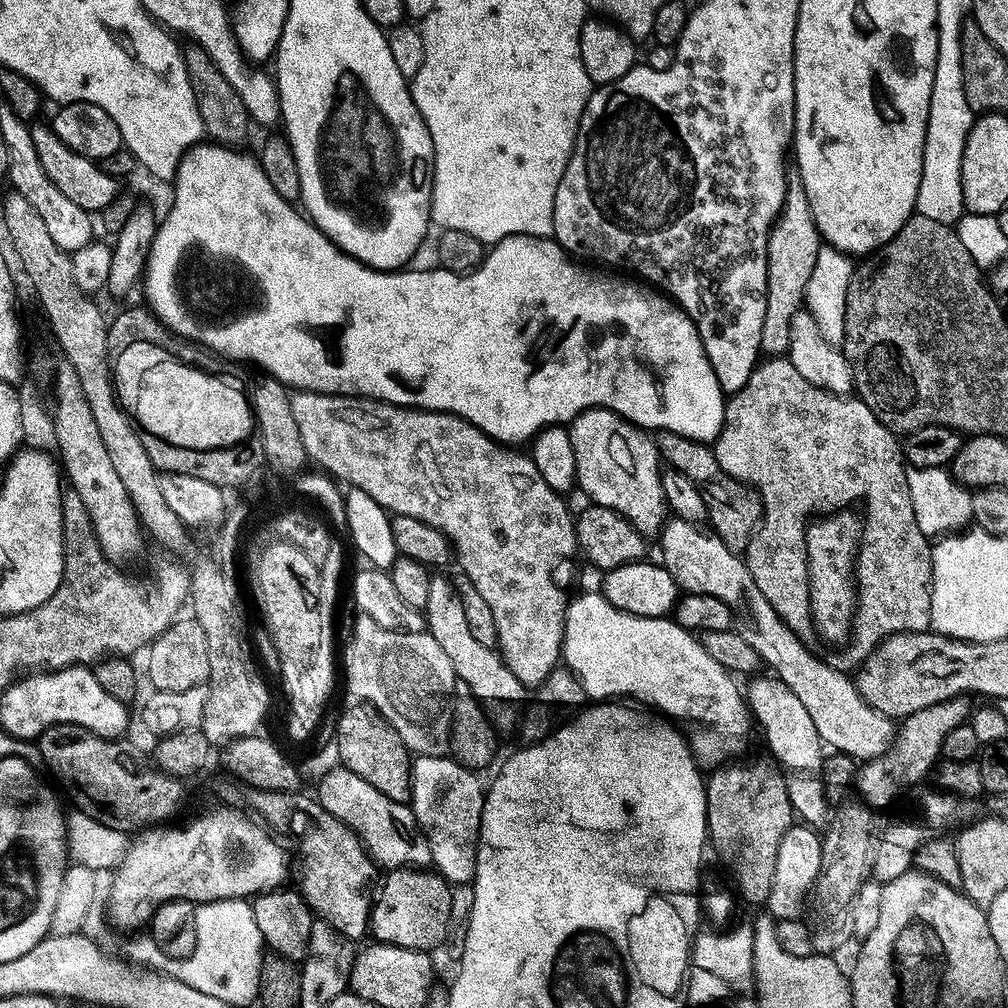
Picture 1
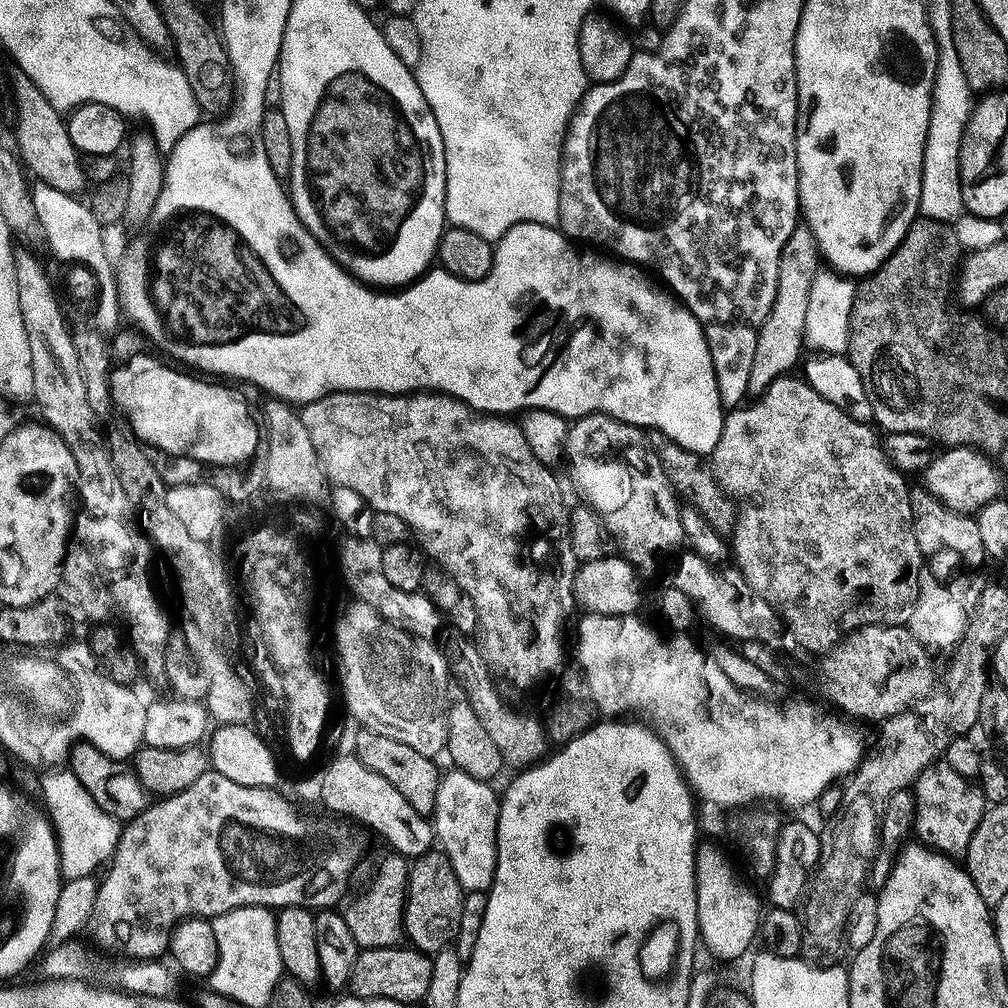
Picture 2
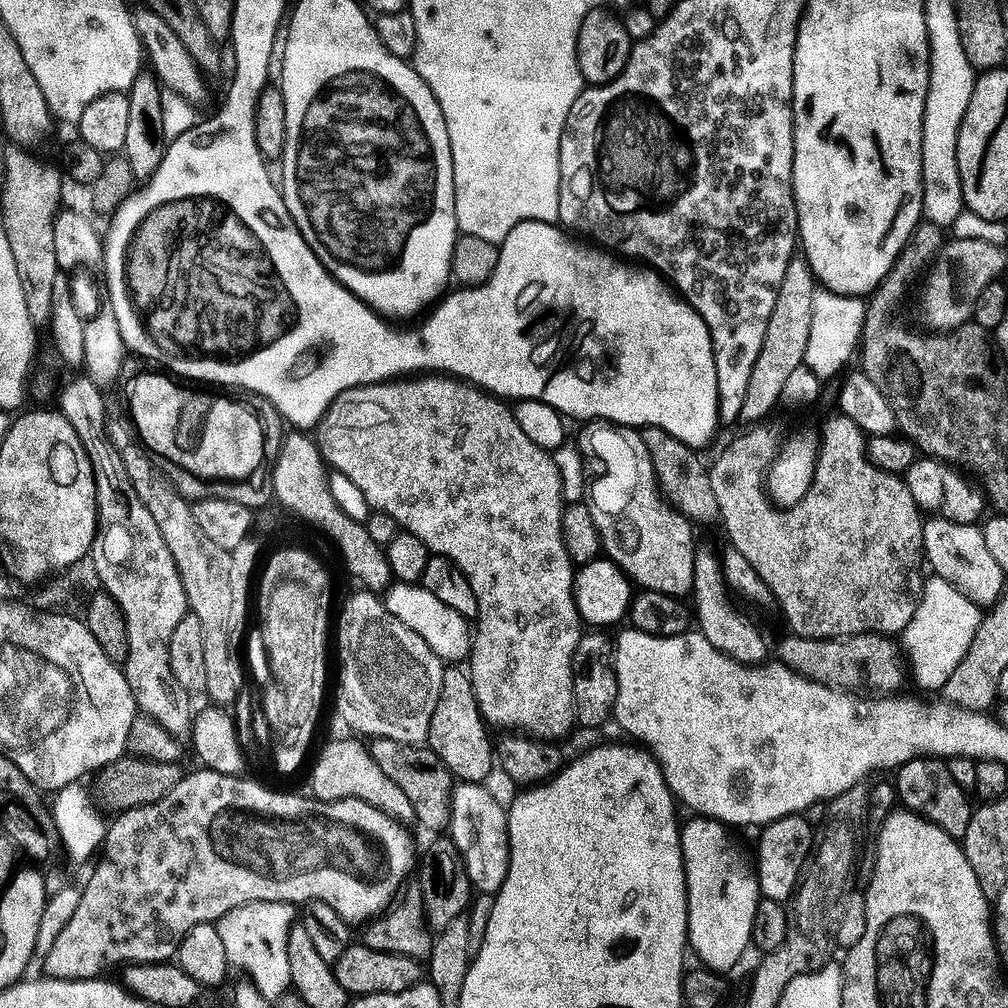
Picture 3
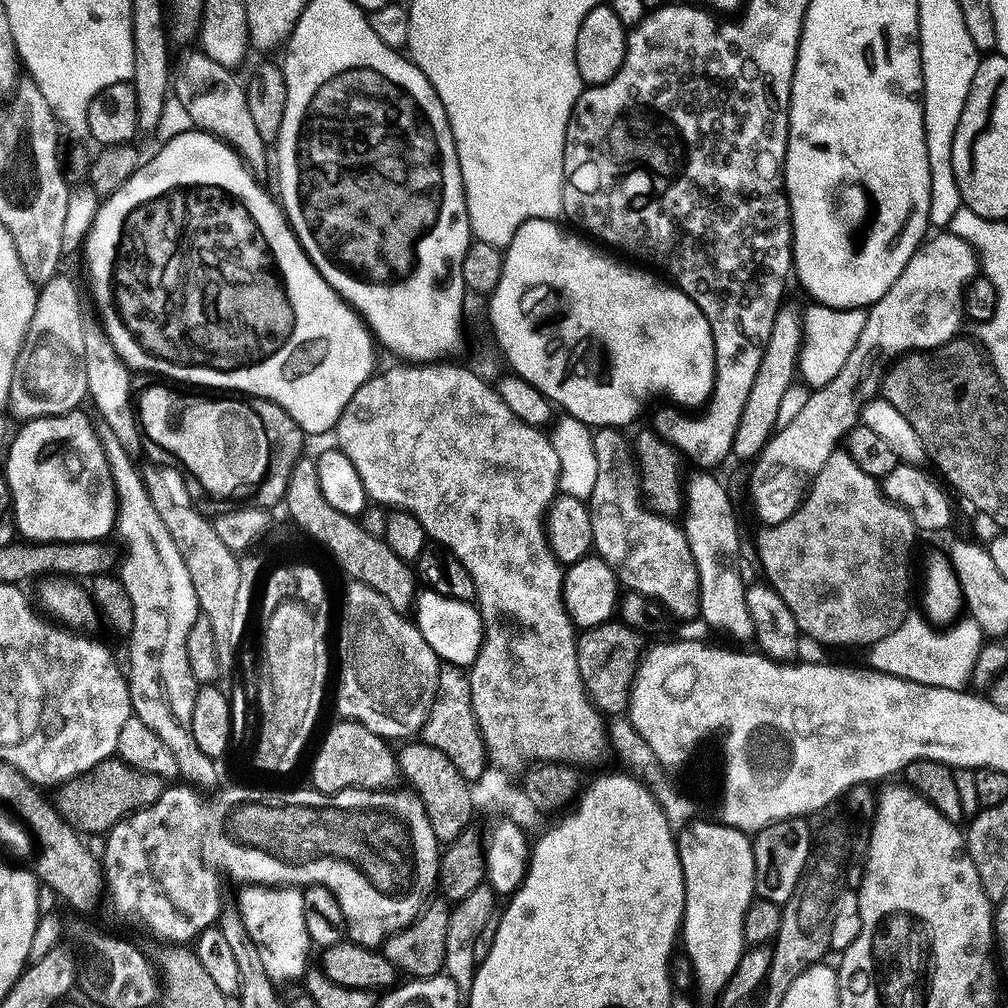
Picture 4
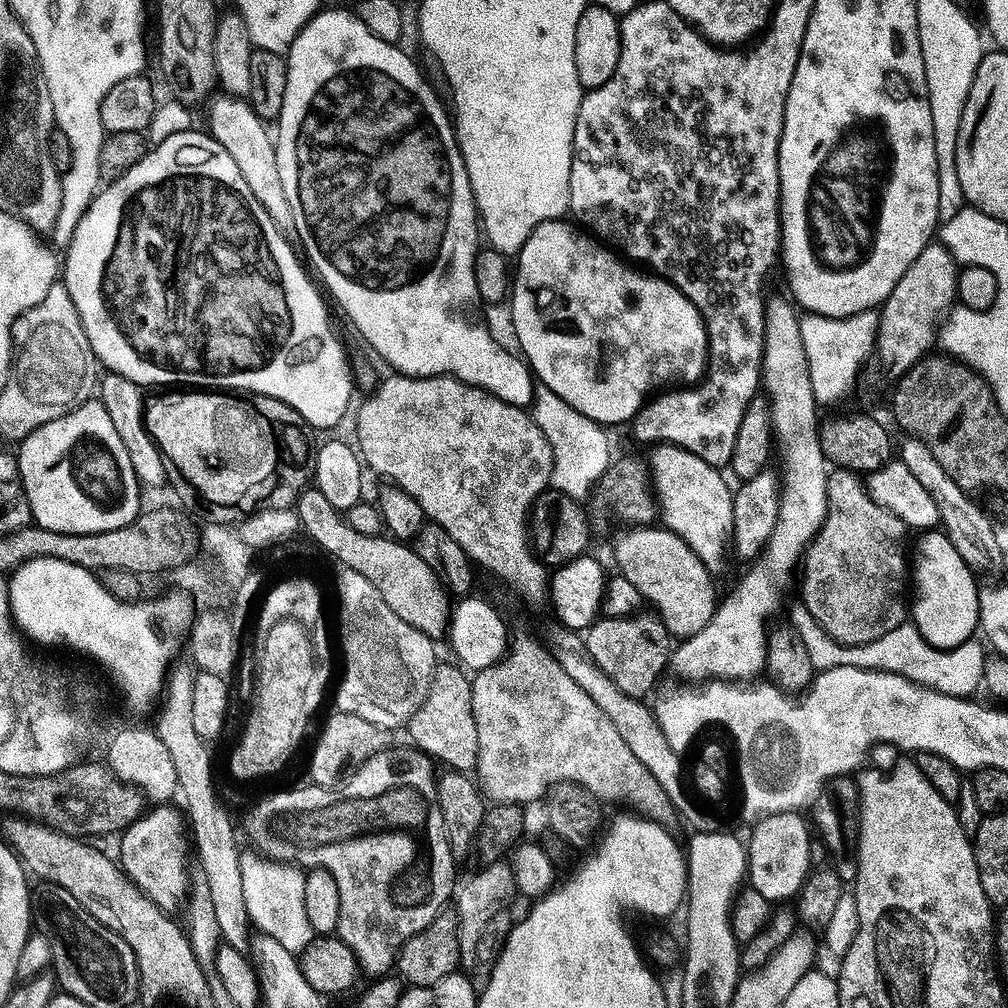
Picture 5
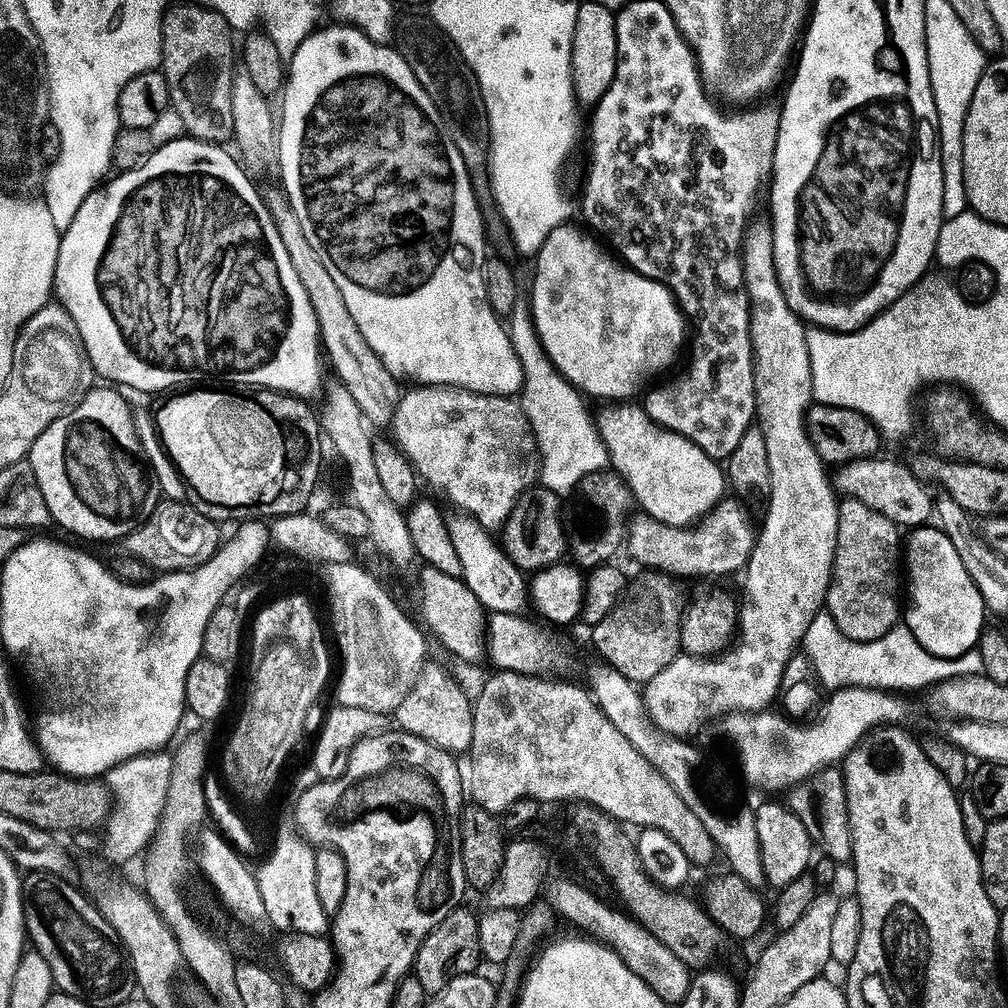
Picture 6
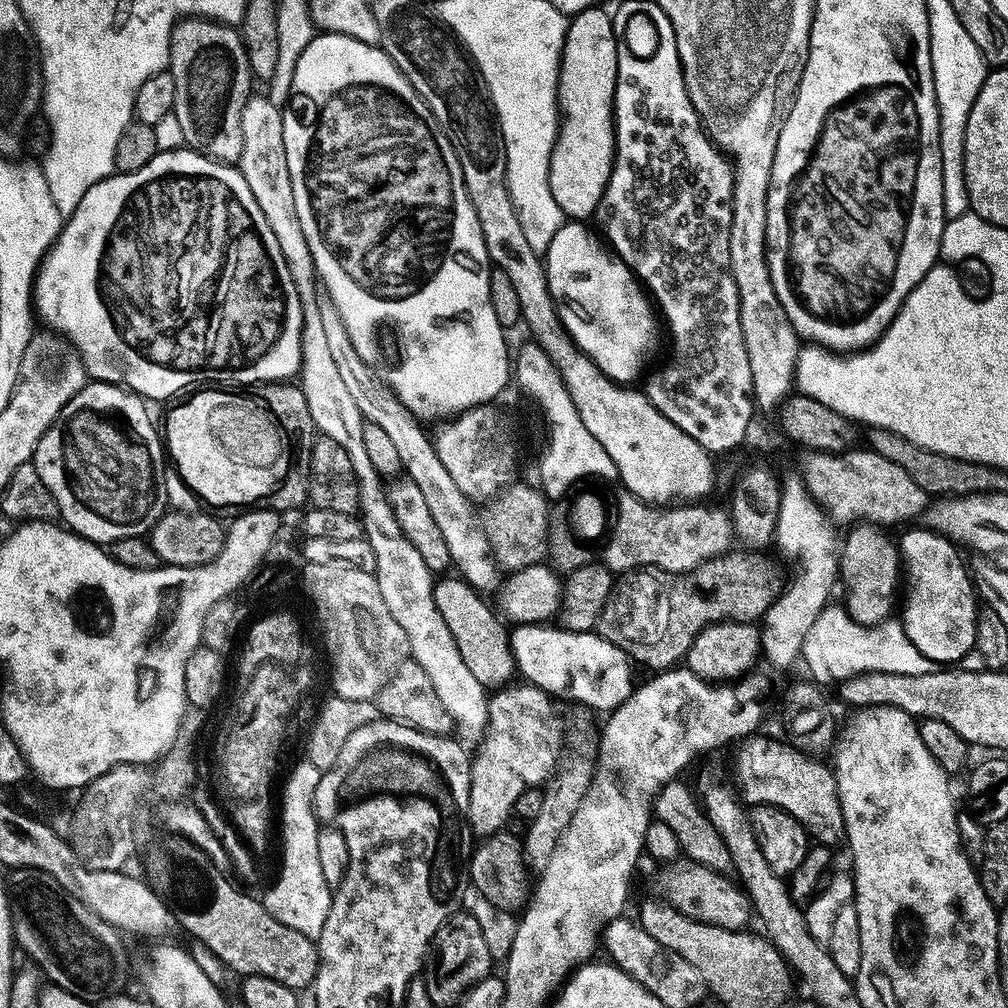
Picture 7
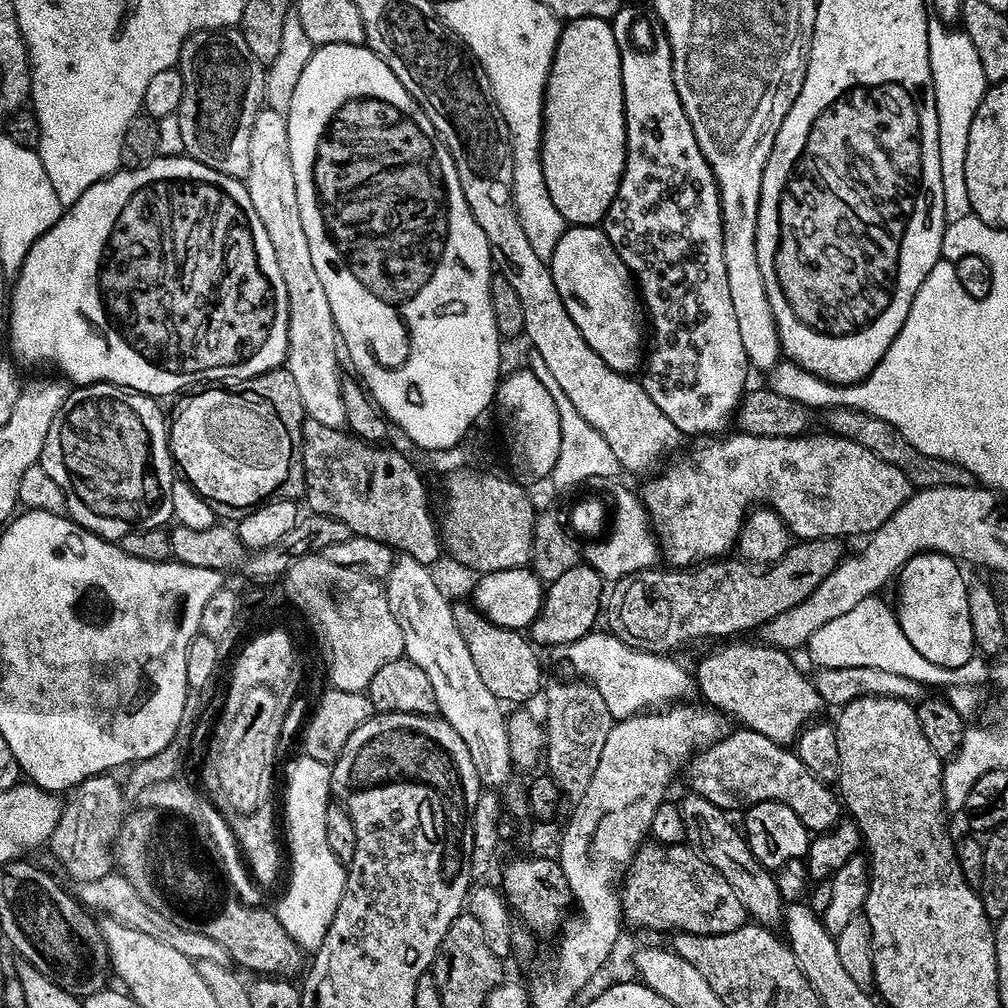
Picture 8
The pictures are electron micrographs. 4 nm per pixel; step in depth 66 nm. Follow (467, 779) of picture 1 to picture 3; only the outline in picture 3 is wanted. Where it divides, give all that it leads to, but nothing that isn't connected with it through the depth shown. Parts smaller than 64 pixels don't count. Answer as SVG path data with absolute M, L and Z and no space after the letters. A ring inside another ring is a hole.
M457 783L452 790L452 822L450 839L454 843L469 882L480 894L495 894L506 882L512 847L508 844L508 813L478 784ZM452 832L452 833L451 833ZM464 859L464 860L463 860Z

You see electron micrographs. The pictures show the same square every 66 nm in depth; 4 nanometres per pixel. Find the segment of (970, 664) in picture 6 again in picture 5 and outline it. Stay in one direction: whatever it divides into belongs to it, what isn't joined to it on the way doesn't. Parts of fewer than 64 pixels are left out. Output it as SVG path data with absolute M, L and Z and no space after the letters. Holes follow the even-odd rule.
M803 606L797 607L792 620L791 623L810 654L813 669L865 668L871 672L889 672L915 684L921 684L924 688L932 688L947 696L961 698L973 697L976 694L974 692L976 690L978 692L983 685L988 654L987 651L984 652L985 645L981 641L971 640L958 648L947 650L931 648L926 638L922 638L922 634L916 629L916 625L905 622L898 630L886 634L886 638L878 638L878 642L870 642L857 648L847 648L834 638L830 638L830 634L826 634L826 630L818 626L818 622Z

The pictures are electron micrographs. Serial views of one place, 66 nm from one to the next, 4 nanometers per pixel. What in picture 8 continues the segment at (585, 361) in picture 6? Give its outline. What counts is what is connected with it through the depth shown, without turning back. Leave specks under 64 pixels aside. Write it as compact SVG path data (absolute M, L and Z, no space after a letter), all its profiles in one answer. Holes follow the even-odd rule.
M575 226L569 227L568 231L564 233L562 242L558 242L558 250L554 250L552 259L550 261L552 269L552 277L558 286L558 294L562 294L562 302L566 306L566 310L570 314L570 318L574 318L574 322L578 326L578 330L582 334L582 338L586 338L588 345L594 349L602 358L602 362L606 362L606 366L610 366L616 372L623 372L625 374L635 373L635 368L642 364L642 356L640 360L640 316L636 313L636 300L638 304L638 292L634 287L634 277L628 268L622 262L622 258L614 250L614 246L608 241L607 234L599 227L593 226L590 228L577 228Z

